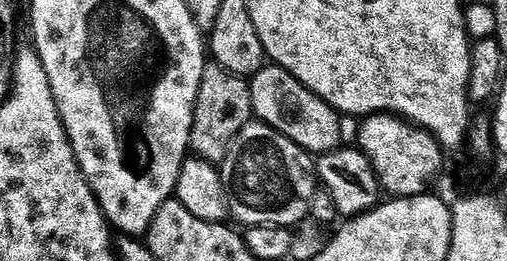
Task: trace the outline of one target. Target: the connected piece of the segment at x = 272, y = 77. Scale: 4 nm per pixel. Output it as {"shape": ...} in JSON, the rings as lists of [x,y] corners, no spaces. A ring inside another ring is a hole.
{"shape":[[[269,62],[260,68],[249,80],[249,93],[251,94],[252,115],[258,121],[291,138],[299,147],[310,154],[333,152],[342,147],[341,123],[343,117],[340,112],[323,102],[323,98],[316,96],[303,82],[299,82],[287,70],[278,64]]]}

